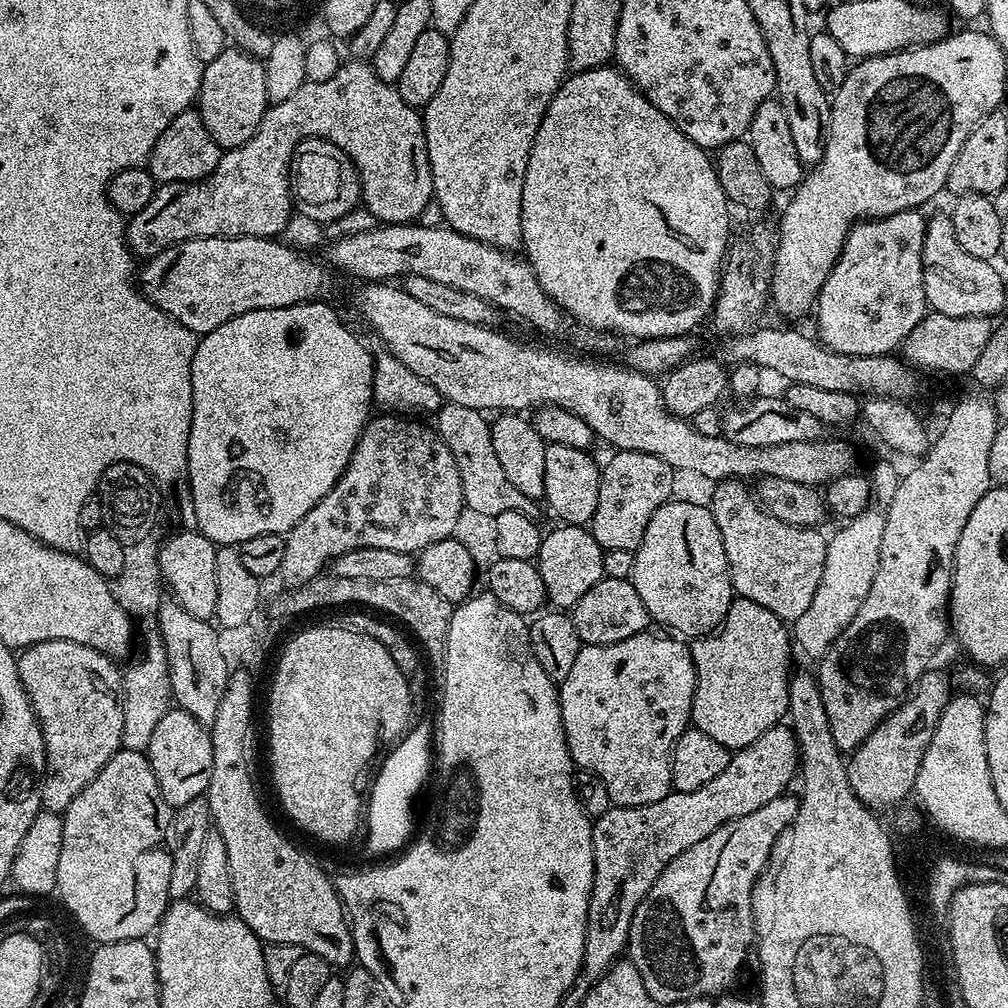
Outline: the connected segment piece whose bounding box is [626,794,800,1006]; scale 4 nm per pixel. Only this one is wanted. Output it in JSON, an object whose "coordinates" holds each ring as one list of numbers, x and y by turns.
{"coordinates":[[795,795,774,798,750,814,742,814,742,818,718,826,718,830,702,838,702,842,690,846,690,850,682,850,682,854,658,874,654,886,650,886,646,898,638,910,634,910,626,949,627,959,638,966,638,974,642,974,642,982,646,982,646,994,650,994,654,1002,671,1006,686,998,712,998,727,989,724,987,735,978,754,944,752,891,756,880,764,873,774,842,782,830,791,826,799,809,800,801]]}

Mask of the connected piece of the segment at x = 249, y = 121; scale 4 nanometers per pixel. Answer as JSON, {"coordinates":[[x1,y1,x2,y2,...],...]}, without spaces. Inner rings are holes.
{"coordinates":[[228,46,224,52,203,65,198,111,202,122,206,122,206,130,210,130,210,138,218,142,220,149,241,148,250,142,269,107,266,74,263,63,257,57,235,46]]}

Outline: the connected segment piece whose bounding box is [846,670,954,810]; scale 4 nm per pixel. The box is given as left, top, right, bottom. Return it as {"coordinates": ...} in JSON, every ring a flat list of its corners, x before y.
{"coordinates":[[929,670,916,681,910,695,896,711,890,713,847,757,848,781,856,797,868,808,881,810,913,795,918,770,926,754,930,738,938,726,938,718,954,689,947,675]]}

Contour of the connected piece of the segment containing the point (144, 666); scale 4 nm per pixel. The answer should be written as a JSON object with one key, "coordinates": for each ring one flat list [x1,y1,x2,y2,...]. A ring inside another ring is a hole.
{"coordinates":[[152,630,144,636,144,649,140,657,122,672,122,738,123,747,144,752,150,746,150,738,154,735,154,726,162,719,173,703,172,687,168,677,168,659,164,643,160,640,159,631]]}

